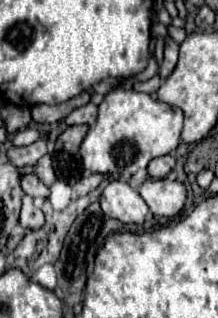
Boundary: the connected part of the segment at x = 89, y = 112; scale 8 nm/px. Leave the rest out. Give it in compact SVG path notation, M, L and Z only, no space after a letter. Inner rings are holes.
M90 102L90 104L74 110L72 114L68 114L64 122L68 126L72 126L72 124L88 124L88 126L92 126L96 122L96 114L98 114L98 108L96 108L96 104Z

